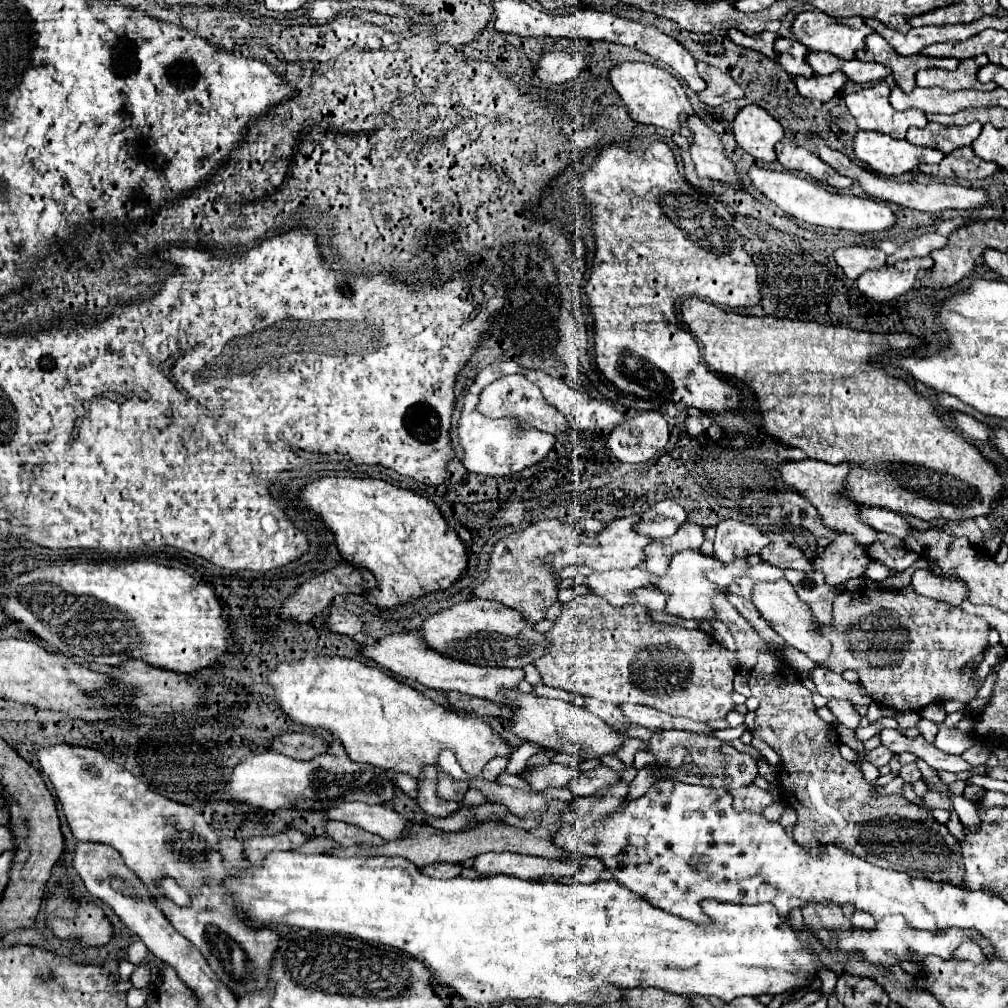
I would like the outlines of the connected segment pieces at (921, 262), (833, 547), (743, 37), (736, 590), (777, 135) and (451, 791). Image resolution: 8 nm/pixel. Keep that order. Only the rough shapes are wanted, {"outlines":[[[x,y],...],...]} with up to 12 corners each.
{"outlines":[[[927,258],[903,260],[907,272],[887,266],[869,270],[859,290],[875,302],[889,302],[915,284],[919,270],[933,266]],[[838,534],[813,566],[827,584],[861,578],[873,558],[853,536]],[[729,28],[727,34],[737,46],[777,58],[773,46],[779,34],[761,32],[755,36]],[[737,578],[731,586],[731,594],[739,594],[751,600],[753,580]],[[761,106],[741,108],[733,122],[737,146],[763,162],[783,126]],[[437,768],[437,792],[443,800],[461,802],[467,784]]]}

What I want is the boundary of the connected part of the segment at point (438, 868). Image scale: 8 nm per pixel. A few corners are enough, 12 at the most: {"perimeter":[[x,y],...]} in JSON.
{"perimeter":[[429,864],[421,872],[431,878],[455,878],[461,864]]}

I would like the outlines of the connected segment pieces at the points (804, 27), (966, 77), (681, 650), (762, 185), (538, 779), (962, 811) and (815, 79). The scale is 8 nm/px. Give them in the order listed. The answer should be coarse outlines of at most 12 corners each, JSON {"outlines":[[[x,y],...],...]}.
{"outlines":[[[809,8],[791,24],[811,52],[853,60],[873,30]],[[963,60],[957,70],[921,70],[915,84],[943,90],[995,90],[977,80],[979,64]],[[599,596],[563,606],[545,686],[697,722],[735,652]],[[757,166],[747,176],[785,214],[833,230],[885,232],[889,204],[831,194]],[[547,764],[521,774],[533,792],[563,788],[579,768]],[[951,796],[963,826],[977,830],[981,820],[975,804],[963,796]],[[847,76],[795,78],[797,92],[807,100],[829,102]]]}

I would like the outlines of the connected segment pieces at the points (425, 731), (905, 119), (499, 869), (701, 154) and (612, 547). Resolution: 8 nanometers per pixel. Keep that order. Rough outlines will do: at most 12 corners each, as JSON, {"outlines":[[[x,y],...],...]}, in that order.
{"outlines":[[[309,654],[269,682],[355,762],[479,776],[511,744],[375,666]],[[887,82],[843,96],[861,130],[905,138],[925,113],[897,112]],[[515,852],[475,858],[479,876],[509,874],[523,880],[573,876],[569,860]],[[699,116],[691,158],[697,176],[735,184],[721,138]],[[641,516],[613,520],[599,546],[579,544],[545,560],[555,568],[637,568],[651,536],[635,532]]]}

